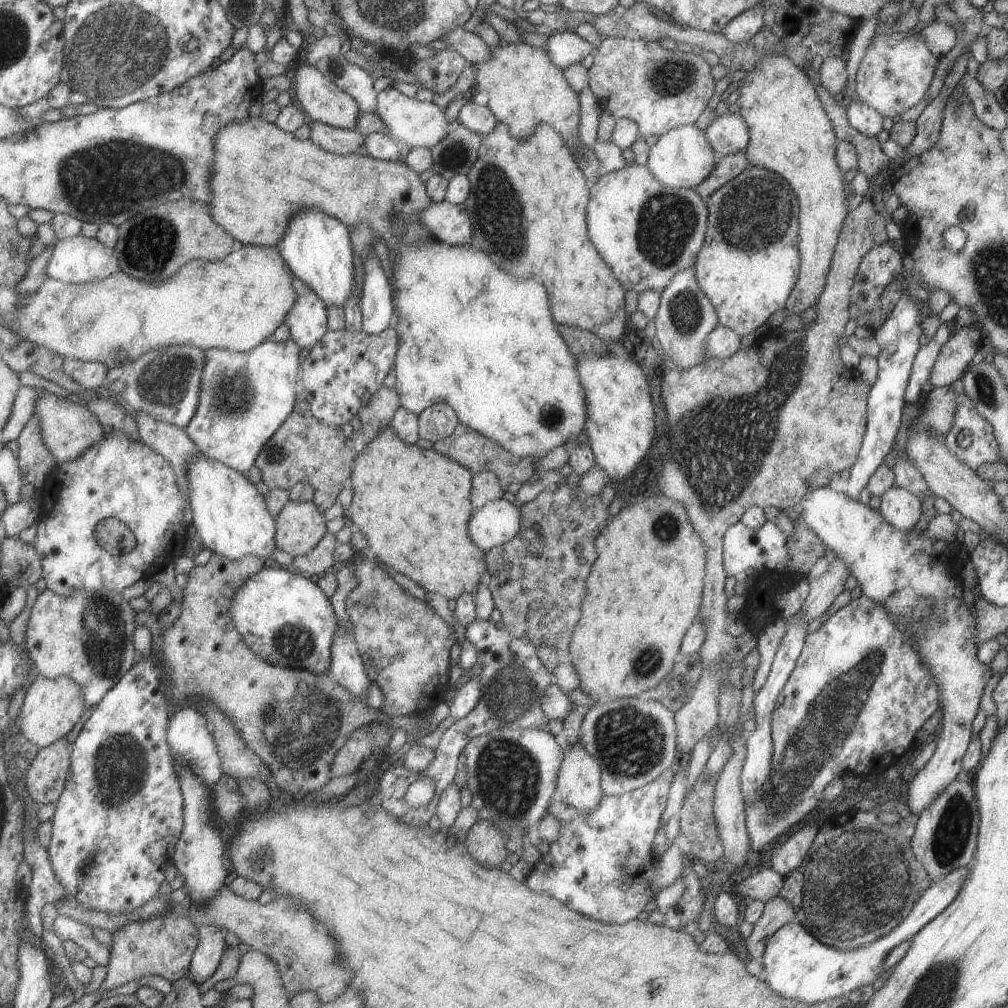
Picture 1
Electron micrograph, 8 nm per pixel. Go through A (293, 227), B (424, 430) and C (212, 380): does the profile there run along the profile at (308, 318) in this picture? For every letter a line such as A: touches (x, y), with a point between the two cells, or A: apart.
A: touches (310, 289)
B: apart
C: touches (294, 342)

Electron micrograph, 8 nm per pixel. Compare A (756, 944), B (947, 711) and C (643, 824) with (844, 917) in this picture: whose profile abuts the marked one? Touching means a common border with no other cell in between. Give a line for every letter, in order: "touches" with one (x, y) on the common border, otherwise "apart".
A: touches (790, 903)
B: touches (908, 807)
C: apart

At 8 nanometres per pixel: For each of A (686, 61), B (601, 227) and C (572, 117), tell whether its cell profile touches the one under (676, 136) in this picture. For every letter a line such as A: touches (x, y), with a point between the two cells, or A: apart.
A: touches (676, 127)
B: touches (663, 183)
C: apart

